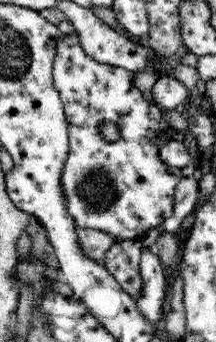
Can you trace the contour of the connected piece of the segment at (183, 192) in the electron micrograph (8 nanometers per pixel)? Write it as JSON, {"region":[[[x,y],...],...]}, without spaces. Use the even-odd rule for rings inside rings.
{"region":[[[195,177],[181,178],[179,184],[175,186],[172,214],[160,224],[158,233],[166,231],[177,234],[185,217],[196,209],[197,200],[199,200],[197,194],[199,194],[198,180]]]}

